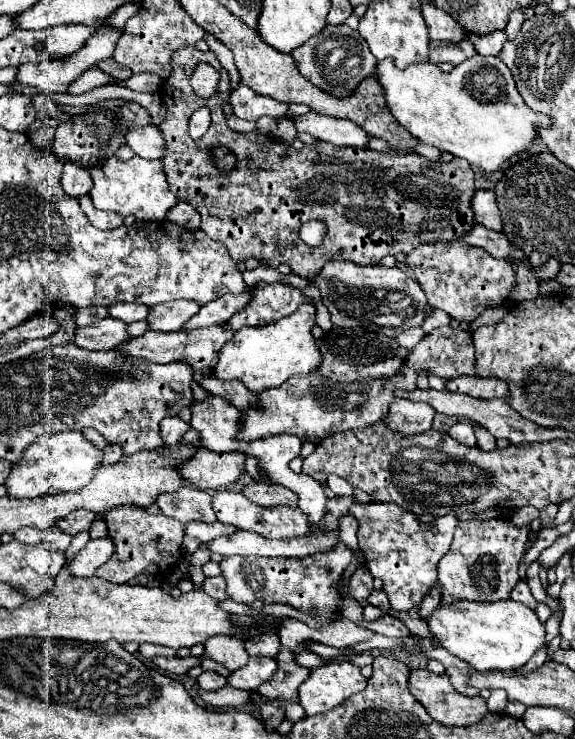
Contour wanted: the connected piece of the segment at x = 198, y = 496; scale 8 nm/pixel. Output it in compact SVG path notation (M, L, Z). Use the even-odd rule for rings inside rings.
M181 487L177 493L163 493L157 497L156 503L165 517L177 519L179 523L217 521L209 501L209 493L197 487Z

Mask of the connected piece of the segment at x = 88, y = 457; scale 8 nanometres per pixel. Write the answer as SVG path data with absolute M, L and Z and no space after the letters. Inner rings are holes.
M61 431L53 435L43 435L31 447L23 451L23 457L13 465L5 487L7 497L13 499L35 499L45 493L61 493L61 491L77 491L91 481L95 469L101 467L101 449L91 445L81 431Z

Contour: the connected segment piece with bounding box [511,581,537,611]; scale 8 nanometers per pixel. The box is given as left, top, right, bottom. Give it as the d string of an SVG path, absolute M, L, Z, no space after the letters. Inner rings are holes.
M519 581L515 587L513 587L513 593L511 593L511 599L515 599L515 601L521 601L521 603L525 603L529 609L537 609L537 601L535 601L535 597L531 595L531 591L529 591L529 585L525 583L525 581Z

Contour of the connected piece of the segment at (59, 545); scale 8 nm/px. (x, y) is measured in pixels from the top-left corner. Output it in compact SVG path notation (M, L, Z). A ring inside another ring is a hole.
M49 527L43 531L43 543L47 543L52 550L66 551L71 543L71 535L59 531L59 527Z

